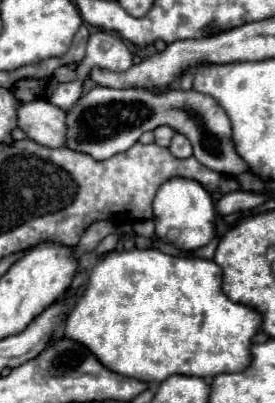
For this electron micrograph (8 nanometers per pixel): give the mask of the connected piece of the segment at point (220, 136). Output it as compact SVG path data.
M96 86L82 94L78 102L66 112L66 148L92 156L94 160L106 160L118 152L128 150L138 142L140 134L158 126L170 126L184 134L192 144L194 158L206 168L234 176L234 172L248 172L246 162L236 154L232 142L232 128L226 112L216 104L214 98L196 90L114 90Z

